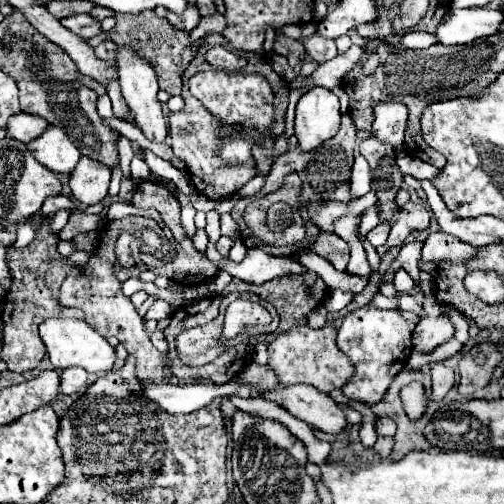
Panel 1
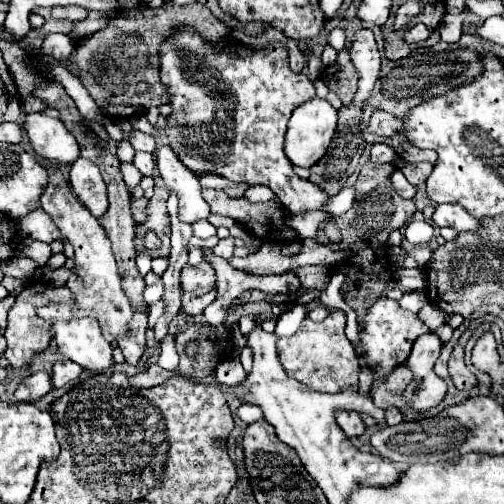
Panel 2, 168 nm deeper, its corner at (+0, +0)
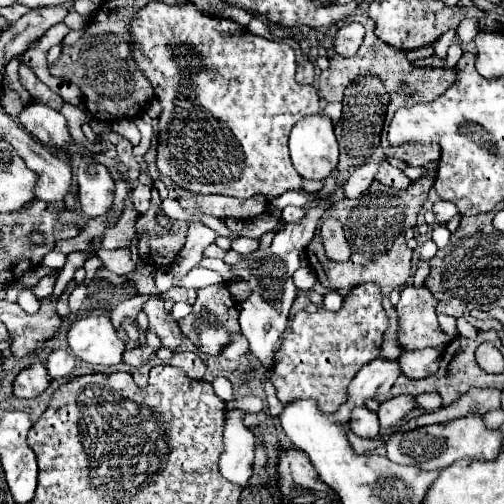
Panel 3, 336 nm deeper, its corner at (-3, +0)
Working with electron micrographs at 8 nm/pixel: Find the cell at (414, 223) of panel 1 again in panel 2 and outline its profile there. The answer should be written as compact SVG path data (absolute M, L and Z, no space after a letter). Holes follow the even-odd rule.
M293 305L289 311L285 311L279 317L275 333L279 335L279 338L293 335L295 329L299 329L299 325L301 325L303 319L305 319L305 305Z

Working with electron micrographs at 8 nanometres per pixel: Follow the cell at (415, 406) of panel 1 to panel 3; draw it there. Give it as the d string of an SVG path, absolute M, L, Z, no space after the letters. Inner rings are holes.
M434 347L418 349L418 351L402 351L398 357L400 369L406 377L412 379L422 379L438 371L440 367L440 351Z

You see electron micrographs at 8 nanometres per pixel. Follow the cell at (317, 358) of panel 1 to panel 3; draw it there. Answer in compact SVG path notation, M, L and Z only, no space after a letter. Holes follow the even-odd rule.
M362 283L346 295L342 309L336 313L326 309L314 313L298 311L274 355L274 375L270 381L276 387L278 399L286 403L294 401L294 397L314 397L322 405L322 411L332 413L338 409L346 401L350 377L378 357L378 347L388 327L380 301L380 289L374 283Z

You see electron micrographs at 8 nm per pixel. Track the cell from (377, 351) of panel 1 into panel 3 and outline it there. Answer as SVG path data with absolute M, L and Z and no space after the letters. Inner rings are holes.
M404 287L396 305L398 313L398 345L404 351L438 347L444 349L450 337L440 329L436 321L436 301L432 293L422 287Z

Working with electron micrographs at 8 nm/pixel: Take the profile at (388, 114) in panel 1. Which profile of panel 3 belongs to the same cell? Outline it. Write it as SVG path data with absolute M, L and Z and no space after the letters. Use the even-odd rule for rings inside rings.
M374 159L374 161L368 161L368 163L360 165L360 167L344 181L344 185L342 185L344 195L346 195L346 197L358 197L360 193L364 193L364 191L370 187L370 183L374 181L374 175L378 173L380 163L382 163L380 159Z

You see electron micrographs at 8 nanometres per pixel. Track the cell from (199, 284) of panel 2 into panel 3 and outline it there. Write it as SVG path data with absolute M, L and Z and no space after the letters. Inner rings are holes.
M216 283L204 289L198 289L198 299L192 305L192 313L188 317L184 317L178 325L182 329L182 333L202 351L202 353L210 353L210 355L218 355L220 349L228 343L230 333L240 331L238 327L238 309L236 303L228 291L226 283Z

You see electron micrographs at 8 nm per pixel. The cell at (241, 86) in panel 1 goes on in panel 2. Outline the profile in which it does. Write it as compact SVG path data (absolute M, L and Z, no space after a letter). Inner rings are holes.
M179 25L179 29L159 45L161 57L161 81L171 97L171 115L165 119L165 135L169 147L175 149L175 155L187 169L197 177L199 173L215 173L225 179L247 183L247 185L265 185L269 187L285 209L289 211L309 211L321 209L327 201L327 193L321 191L315 183L305 181L295 175L291 161L283 153L287 121L295 107L315 97L315 85L307 75L295 75L289 69L287 49L279 43L271 43L263 49L251 49L237 41L233 35L223 37L223 41L203 41L195 29L189 25Z

